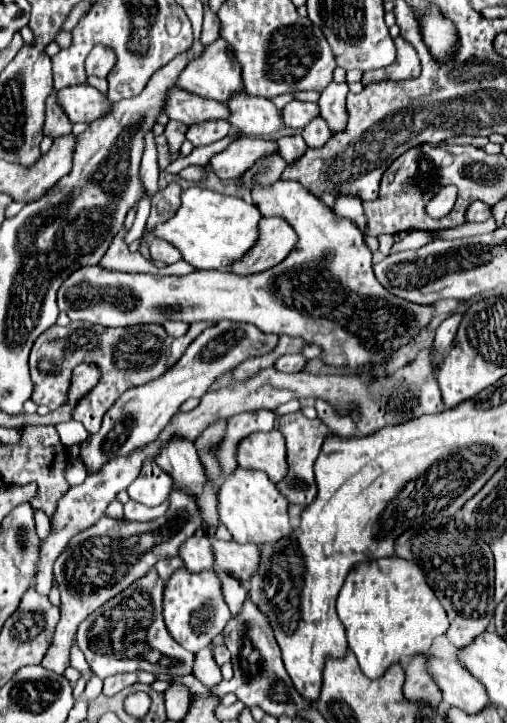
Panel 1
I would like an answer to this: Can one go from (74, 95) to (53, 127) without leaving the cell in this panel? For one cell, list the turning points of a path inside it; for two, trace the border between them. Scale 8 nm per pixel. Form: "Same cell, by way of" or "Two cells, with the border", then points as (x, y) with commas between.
Two cells, with the border (56, 91), (57, 104), (63, 109), (63, 112), (67, 115), (67, 118), (69, 118), (69, 120), (72, 122), (72, 125)

